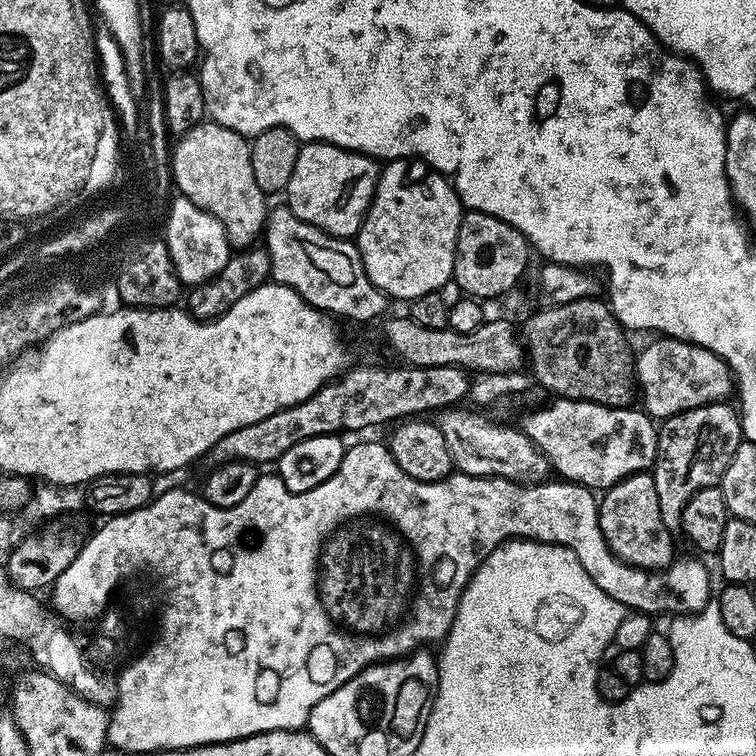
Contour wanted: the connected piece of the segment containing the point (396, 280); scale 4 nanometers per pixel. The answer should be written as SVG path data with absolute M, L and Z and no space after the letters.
M401 158L381 167L372 205L354 237L373 286L393 301L405 302L440 292L443 284L452 280L458 230L465 214L448 177L427 174L421 180L408 180L408 164Z

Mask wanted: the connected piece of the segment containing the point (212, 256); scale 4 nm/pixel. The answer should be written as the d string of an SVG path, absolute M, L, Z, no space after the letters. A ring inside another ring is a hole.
M176 198L169 203L163 230L162 239L168 245L168 253L181 285L195 286L214 278L234 254L222 222L189 200Z

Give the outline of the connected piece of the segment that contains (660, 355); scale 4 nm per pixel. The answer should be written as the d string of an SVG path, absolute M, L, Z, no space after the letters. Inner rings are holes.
M656 338L641 350L634 360L634 380L638 385L638 396L644 399L643 411L657 421L676 416L703 404L724 402L734 392L734 381L728 363L718 354L685 340Z

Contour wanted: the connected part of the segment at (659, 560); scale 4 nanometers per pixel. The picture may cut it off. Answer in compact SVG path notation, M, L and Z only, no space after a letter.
M651 471L619 480L599 497L598 507L602 538L606 538L608 549L616 555L617 560L632 568L663 570L670 567L674 559L673 533L666 522L662 522L662 510L658 510L658 490L654 490Z

